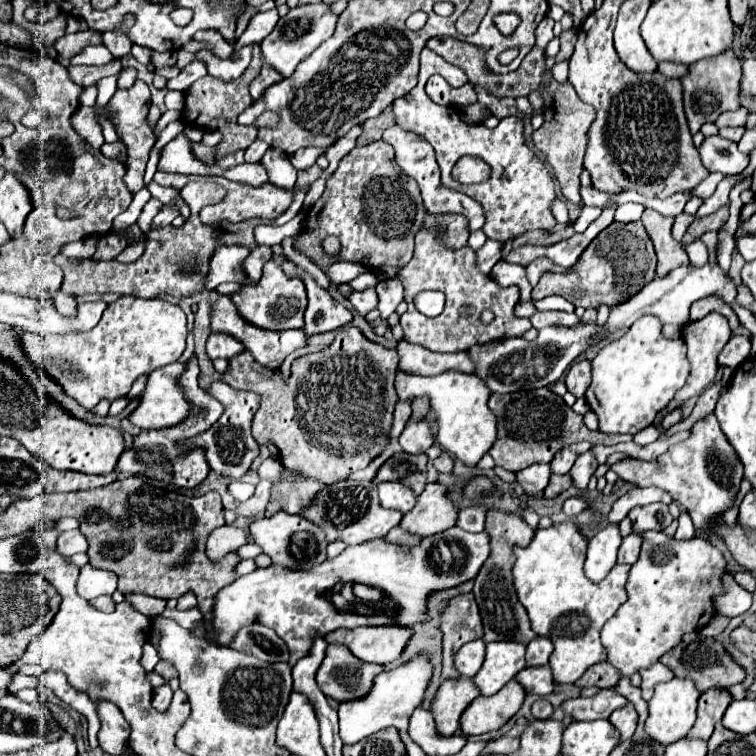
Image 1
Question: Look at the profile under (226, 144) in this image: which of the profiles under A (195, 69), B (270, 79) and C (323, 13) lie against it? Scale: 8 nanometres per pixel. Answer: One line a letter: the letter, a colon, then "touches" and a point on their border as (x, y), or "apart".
A: touches (195, 80)
B: touches (252, 81)
C: touches (261, 53)

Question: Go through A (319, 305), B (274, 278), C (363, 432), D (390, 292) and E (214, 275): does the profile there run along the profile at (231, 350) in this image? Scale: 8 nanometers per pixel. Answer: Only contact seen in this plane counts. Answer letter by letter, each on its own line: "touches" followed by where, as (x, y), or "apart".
A: apart
B: apart
C: touches (238, 355)
D: apart
E: apart

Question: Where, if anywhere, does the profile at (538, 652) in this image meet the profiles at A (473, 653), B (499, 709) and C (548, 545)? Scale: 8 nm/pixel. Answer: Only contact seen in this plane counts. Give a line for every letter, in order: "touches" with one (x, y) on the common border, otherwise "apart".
A: apart
B: apart
C: touches (551, 643)

